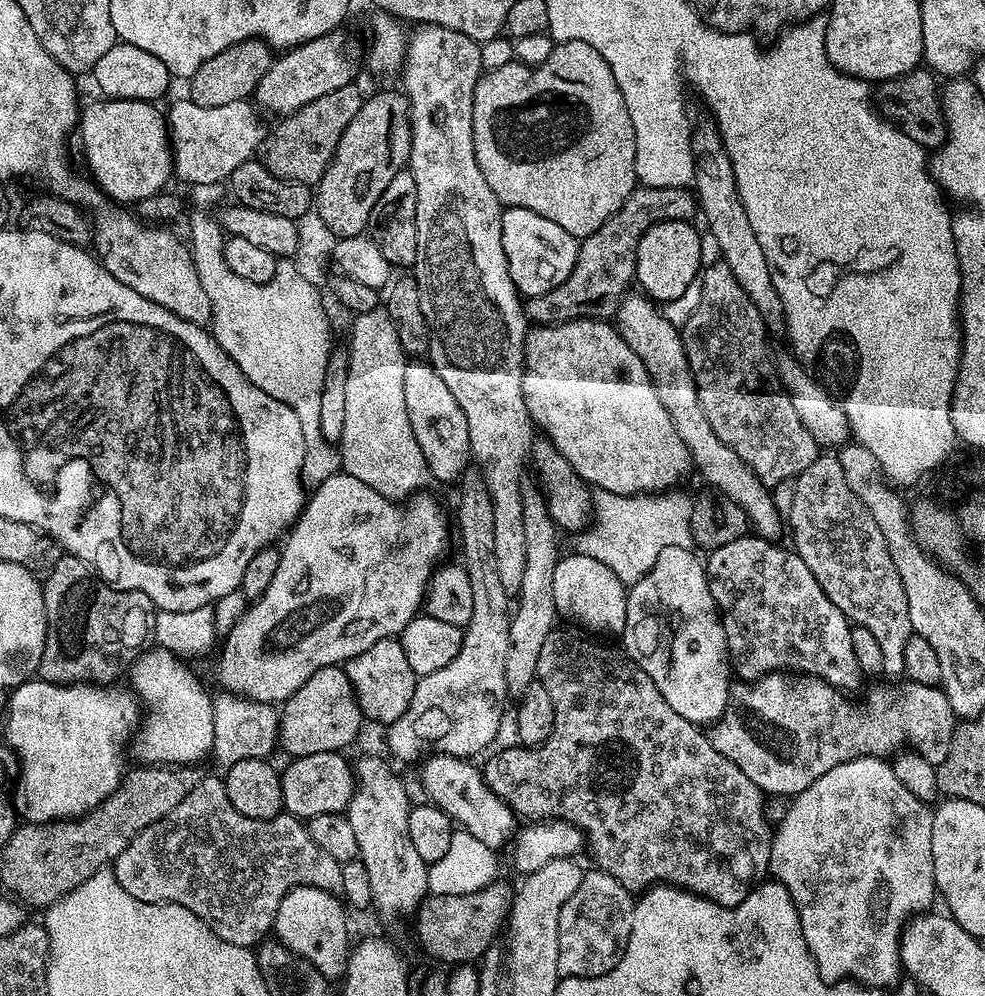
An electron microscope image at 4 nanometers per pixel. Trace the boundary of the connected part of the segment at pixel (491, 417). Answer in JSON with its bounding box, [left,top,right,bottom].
[402,24,534,594]

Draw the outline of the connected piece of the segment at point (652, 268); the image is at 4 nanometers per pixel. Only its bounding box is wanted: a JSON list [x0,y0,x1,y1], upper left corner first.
[636,220,701,302]

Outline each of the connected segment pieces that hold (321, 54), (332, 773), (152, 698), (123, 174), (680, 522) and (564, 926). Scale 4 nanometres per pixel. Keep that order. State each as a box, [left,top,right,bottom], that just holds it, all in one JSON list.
[[254,30,357,118],[279,752,356,822],[130,646,214,766],[78,98,174,206],[575,490,694,586],[557,870,634,978]]

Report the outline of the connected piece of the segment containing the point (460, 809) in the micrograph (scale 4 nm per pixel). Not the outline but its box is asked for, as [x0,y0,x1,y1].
[418,753,518,852]

